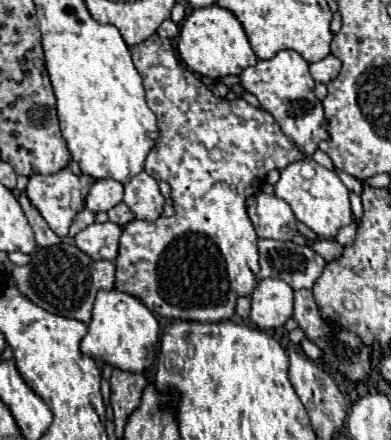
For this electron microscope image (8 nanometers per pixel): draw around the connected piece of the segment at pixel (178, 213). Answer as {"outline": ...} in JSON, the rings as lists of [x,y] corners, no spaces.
{"outline":[[[155,33],[143,43],[133,45],[131,55],[143,77],[147,103],[157,115],[161,129],[161,133],[155,135],[155,147],[147,155],[145,171],[157,181],[167,181],[171,185],[175,215],[159,217],[155,223],[135,219],[123,227],[115,289],[143,299],[143,305],[161,317],[185,321],[225,321],[233,315],[237,297],[251,295],[257,285],[257,235],[247,215],[245,201],[259,191],[271,169],[281,171],[303,159],[305,153],[299,151],[299,147],[281,131],[279,123],[267,111],[249,105],[243,97],[215,97],[199,75],[181,63],[167,37]]]}

